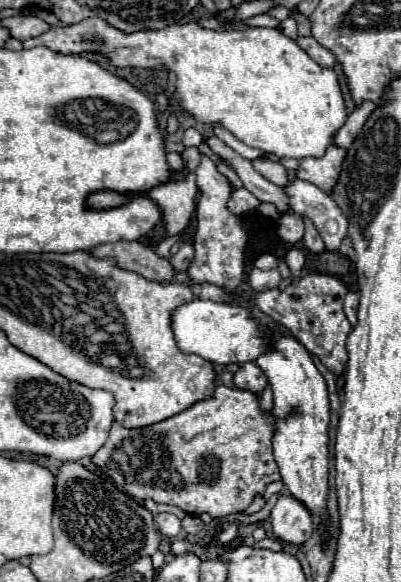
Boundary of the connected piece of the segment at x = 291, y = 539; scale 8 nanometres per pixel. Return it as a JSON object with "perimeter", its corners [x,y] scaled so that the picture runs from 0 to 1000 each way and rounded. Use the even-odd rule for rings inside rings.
{"perimeter":[[[701,852],[691,859],[676,880],[676,904],[691,928],[731,938],[761,935],[786,911],[781,887],[731,852]]]}

